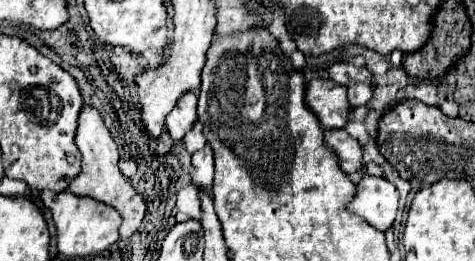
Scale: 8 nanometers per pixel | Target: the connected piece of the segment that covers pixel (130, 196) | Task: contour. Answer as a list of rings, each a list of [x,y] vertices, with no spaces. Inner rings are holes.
[[[84,106],[80,112],[76,146],[82,154],[82,170],[76,176],[76,180],[72,180],[68,190],[76,196],[90,196],[90,198],[100,200],[108,206],[114,206],[122,216],[120,236],[130,238],[140,228],[140,222],[142,222],[144,212],[146,212],[146,204],[144,204],[142,196],[134,190],[130,180],[118,170],[118,148],[108,132],[108,128],[104,126],[100,112],[96,112],[96,108],[92,108],[92,106]]]

